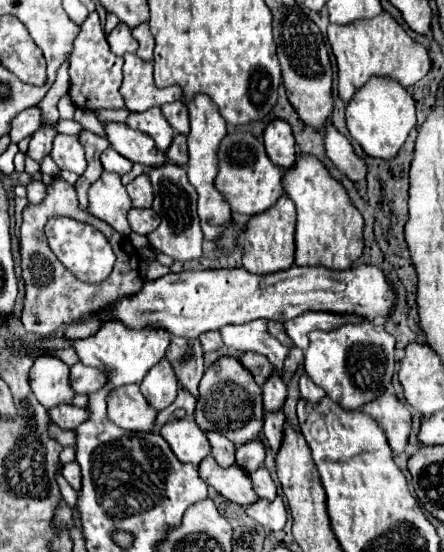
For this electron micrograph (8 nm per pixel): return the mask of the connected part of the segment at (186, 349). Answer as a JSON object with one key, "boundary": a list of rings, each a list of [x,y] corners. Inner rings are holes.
{"boundary":[[[172,336],[166,358],[170,360],[180,384],[194,396],[198,396],[198,382],[204,374],[202,346],[198,340],[188,340],[180,336]]]}

